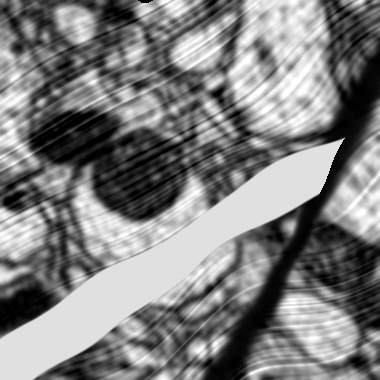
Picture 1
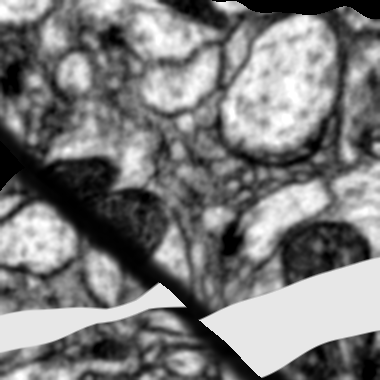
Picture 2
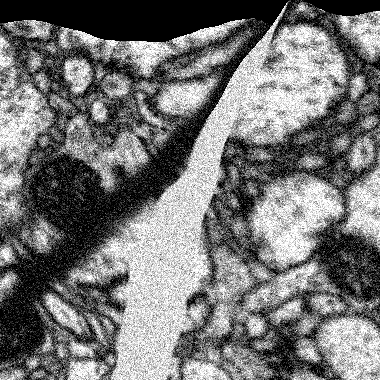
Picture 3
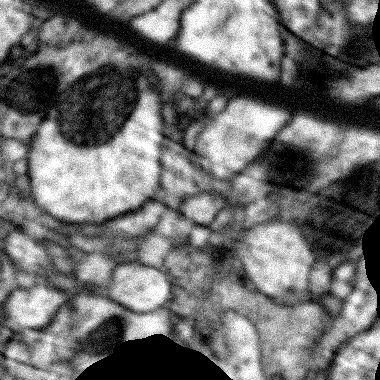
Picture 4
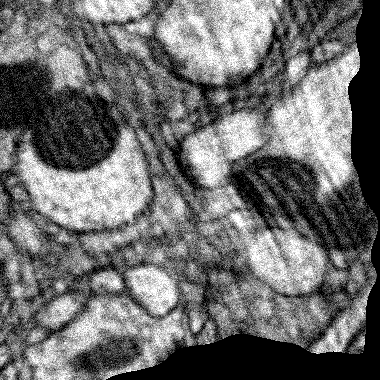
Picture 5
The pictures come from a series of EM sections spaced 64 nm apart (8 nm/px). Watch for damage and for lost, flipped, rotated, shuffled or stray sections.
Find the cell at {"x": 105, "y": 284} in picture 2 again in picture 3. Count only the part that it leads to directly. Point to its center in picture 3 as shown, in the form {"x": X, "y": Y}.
{"x": 62, "y": 313}

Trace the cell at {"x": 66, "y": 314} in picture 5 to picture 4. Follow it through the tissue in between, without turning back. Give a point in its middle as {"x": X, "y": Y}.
{"x": 33, "y": 309}

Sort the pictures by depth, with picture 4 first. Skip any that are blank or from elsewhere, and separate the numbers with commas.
4, 3, 1, 5, 2

